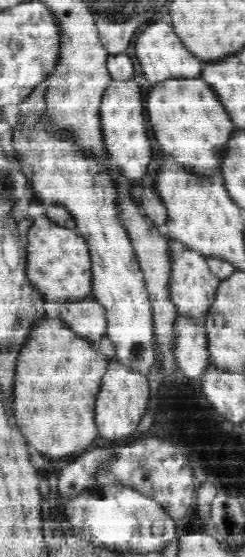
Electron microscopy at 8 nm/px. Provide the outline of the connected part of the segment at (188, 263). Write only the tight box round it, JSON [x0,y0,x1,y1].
[169,240,222,323]

